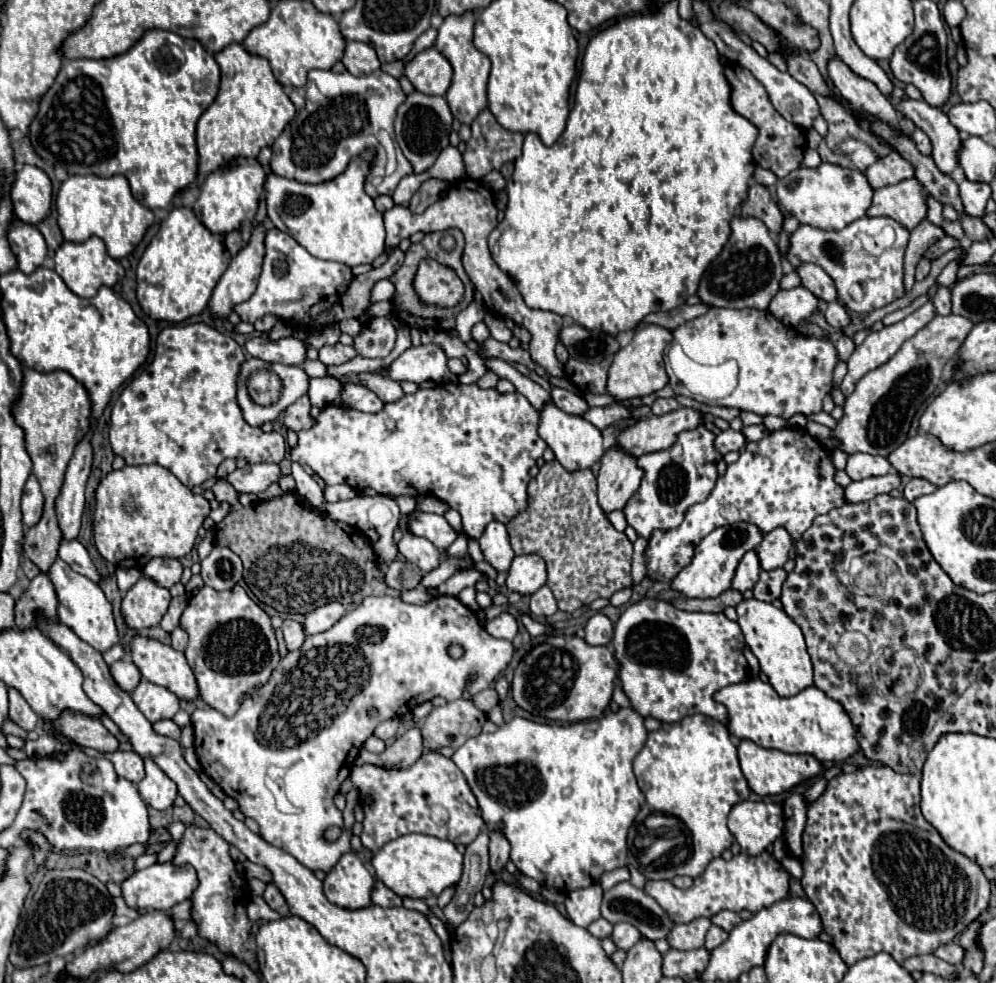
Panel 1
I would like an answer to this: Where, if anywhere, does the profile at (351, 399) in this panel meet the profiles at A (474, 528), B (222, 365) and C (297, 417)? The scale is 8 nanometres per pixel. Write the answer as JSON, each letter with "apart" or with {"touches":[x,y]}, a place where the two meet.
{"A":{"touches":[360,410]},"B":"apart","C":"apart"}

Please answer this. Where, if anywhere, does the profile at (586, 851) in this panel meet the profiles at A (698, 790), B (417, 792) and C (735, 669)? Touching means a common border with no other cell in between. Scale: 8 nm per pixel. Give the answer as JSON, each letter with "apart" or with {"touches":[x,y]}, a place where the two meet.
{"A":{"touches":[636,778]},"B":{"touches":[470,789]},"C":{"touches":[638,712]}}

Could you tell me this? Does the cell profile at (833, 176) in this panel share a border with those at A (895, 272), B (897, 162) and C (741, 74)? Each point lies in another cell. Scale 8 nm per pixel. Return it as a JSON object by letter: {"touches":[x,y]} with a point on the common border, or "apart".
{"A":{"touches":[827,229]},"B":{"touches":[867,181]},"C":{"touches":[790,172]}}

